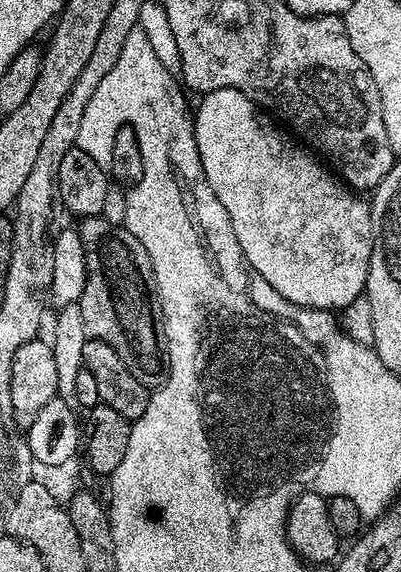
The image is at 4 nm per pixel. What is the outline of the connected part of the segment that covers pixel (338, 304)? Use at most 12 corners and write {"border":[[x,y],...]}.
{"border":[[237,88],[197,152],[248,266],[298,306],[367,289],[370,205]]}

